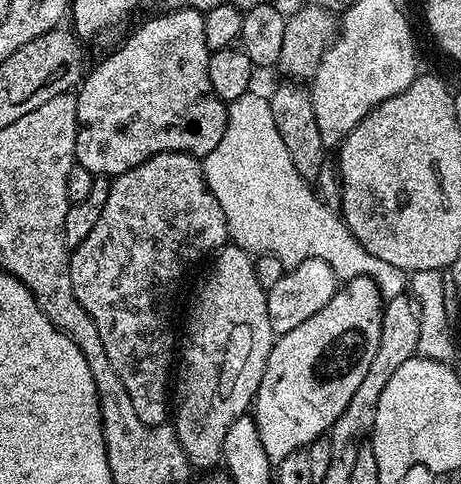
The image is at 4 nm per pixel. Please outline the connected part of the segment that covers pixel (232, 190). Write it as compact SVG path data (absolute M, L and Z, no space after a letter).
M257 91L229 102L226 130L220 143L205 154L202 171L206 175L206 186L224 211L229 240L238 248L254 255L271 253L286 267L296 266L304 260L323 260L337 274L371 277L383 298L403 296L402 291L408 285L407 274L364 248L350 234L345 220L310 190L311 182L296 171L288 147L284 147L269 100Z

